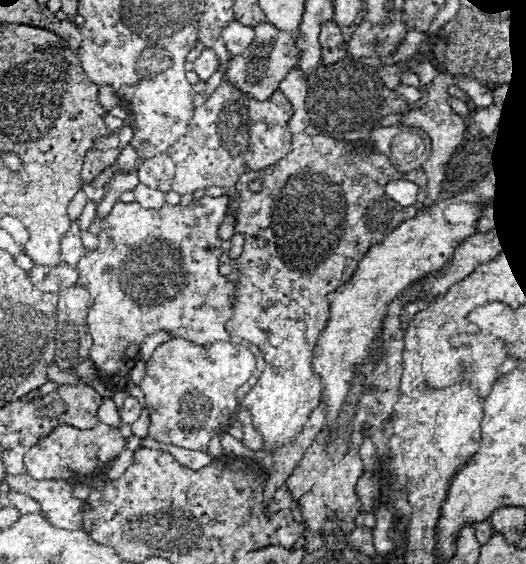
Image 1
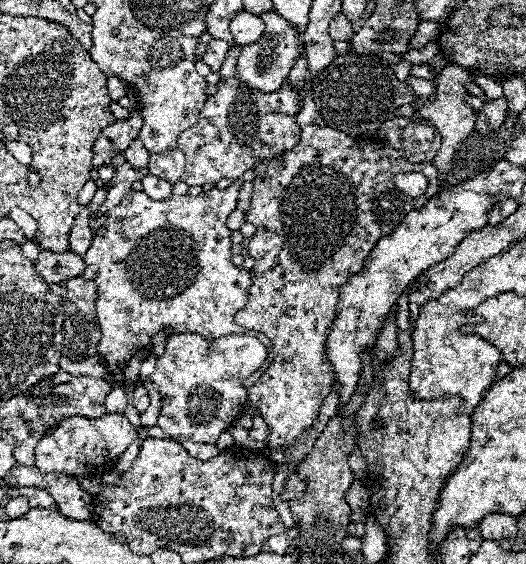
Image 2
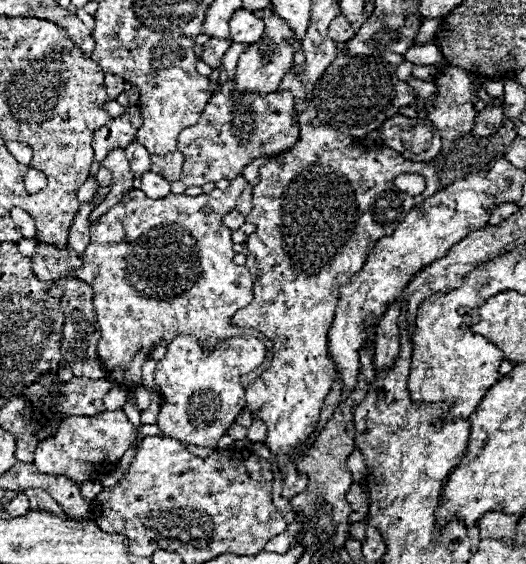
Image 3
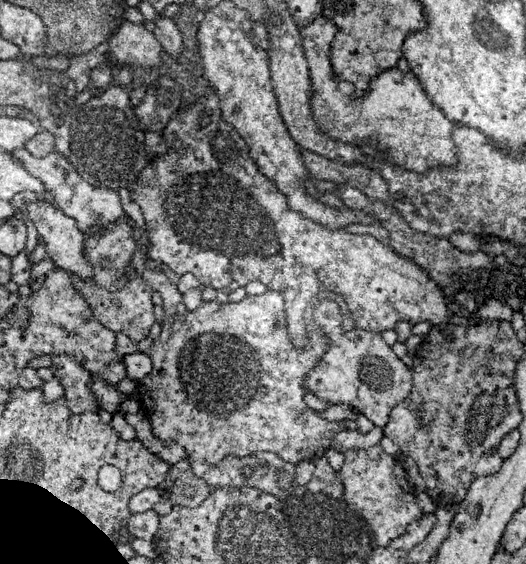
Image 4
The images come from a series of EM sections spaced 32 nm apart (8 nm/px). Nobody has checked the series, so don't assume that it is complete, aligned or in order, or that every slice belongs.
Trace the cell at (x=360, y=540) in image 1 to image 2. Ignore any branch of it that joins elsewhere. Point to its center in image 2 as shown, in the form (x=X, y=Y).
(x=352, y=546)

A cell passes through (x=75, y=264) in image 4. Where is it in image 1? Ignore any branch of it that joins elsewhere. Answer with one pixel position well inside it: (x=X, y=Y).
(x=258, y=72)

